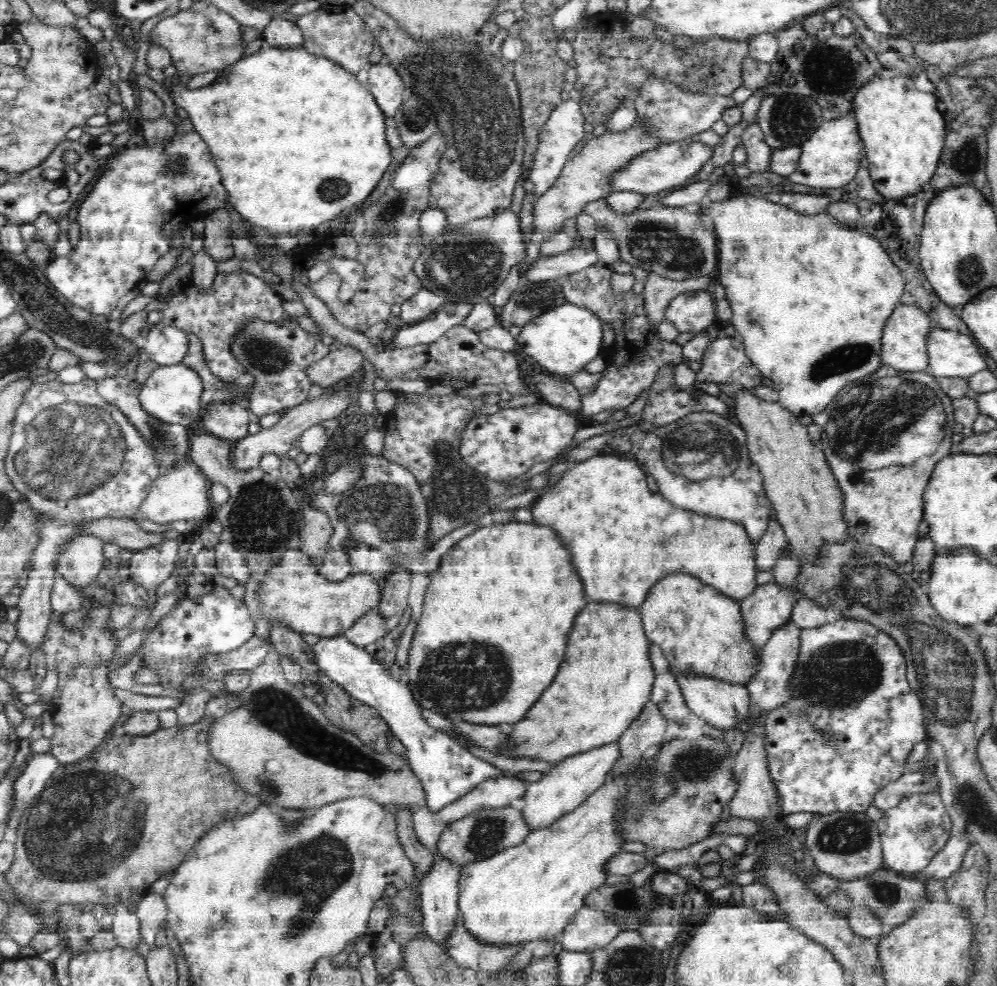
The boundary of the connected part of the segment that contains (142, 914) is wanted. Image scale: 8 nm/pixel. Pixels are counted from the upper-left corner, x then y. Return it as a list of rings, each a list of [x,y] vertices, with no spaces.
[[[149,889],[143,894],[136,907],[135,913],[139,918],[141,940],[149,947],[155,946],[161,925],[167,920],[168,907],[166,907],[164,897]]]

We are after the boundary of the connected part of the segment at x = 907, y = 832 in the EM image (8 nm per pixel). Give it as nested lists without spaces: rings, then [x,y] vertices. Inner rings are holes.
[[[926,791],[902,798],[893,808],[885,810],[884,816],[877,822],[880,831],[884,869],[904,876],[914,877],[944,849],[951,840],[952,820],[942,802],[940,791]]]

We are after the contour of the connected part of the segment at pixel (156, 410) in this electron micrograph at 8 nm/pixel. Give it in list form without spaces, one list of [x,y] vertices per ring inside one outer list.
[[[182,363],[170,365],[159,365],[150,374],[150,378],[141,386],[139,401],[144,410],[154,418],[159,418],[162,422],[180,423],[188,426],[201,417],[201,394],[204,384],[200,381],[200,376],[190,366]]]

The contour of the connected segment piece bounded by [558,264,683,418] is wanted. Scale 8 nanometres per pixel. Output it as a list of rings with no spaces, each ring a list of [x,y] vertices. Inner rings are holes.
[[[596,264],[558,280],[569,303],[592,311],[603,322],[610,322],[610,326],[616,332],[615,342],[618,352],[624,352],[624,354],[610,354],[606,363],[606,374],[599,381],[598,388],[595,388],[596,392],[592,396],[581,398],[581,414],[584,418],[592,418],[603,410],[626,409],[642,394],[642,391],[647,391],[648,394],[658,381],[660,370],[666,364],[672,364],[677,369],[683,362],[683,346],[660,340],[656,334],[658,325],[646,319],[642,296],[634,296],[632,292],[616,296],[610,288],[610,276],[612,269],[609,265]]]

